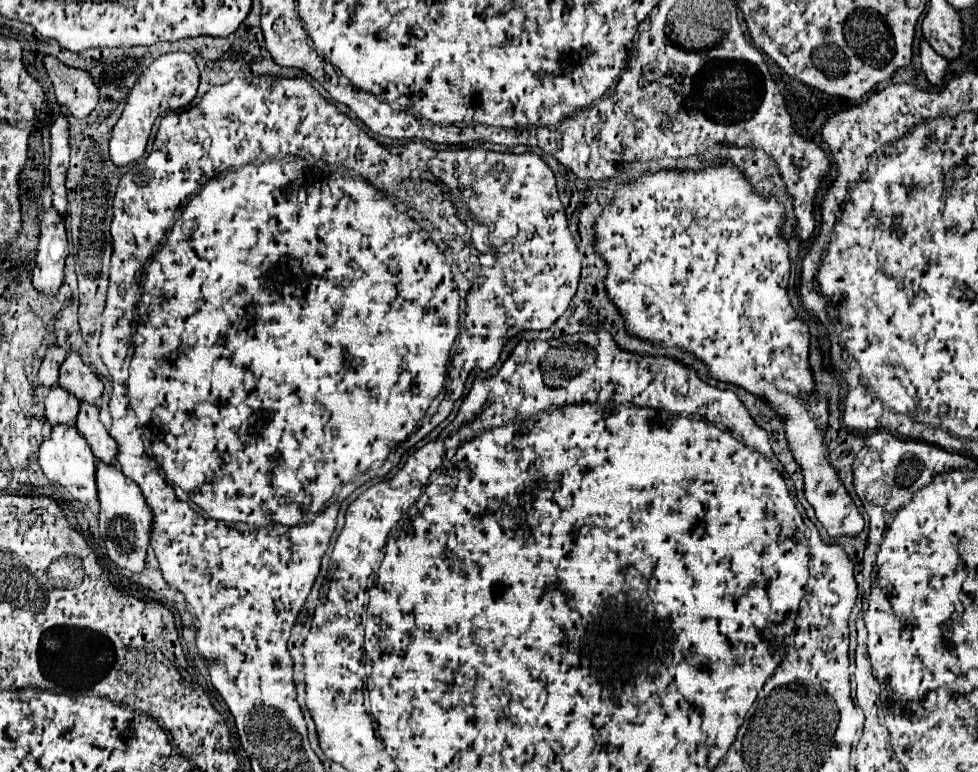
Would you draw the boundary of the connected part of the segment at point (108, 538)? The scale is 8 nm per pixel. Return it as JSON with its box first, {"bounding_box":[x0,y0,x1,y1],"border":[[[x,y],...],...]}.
{"bounding_box":[96,460,152,572],"border":[[[96,460],[96,486],[100,502],[100,532],[104,536],[110,560],[116,562],[120,568],[142,572],[146,562],[146,548],[150,546],[152,512],[140,488],[132,480],[128,480],[116,466],[104,464],[100,460]]]}

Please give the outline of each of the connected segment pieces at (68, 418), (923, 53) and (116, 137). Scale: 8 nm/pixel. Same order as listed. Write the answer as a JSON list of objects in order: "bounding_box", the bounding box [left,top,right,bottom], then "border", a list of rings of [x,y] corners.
[{"bounding_box":[44,386,80,426],"border":[[[60,386],[48,388],[44,396],[44,406],[46,406],[46,418],[52,426],[54,424],[76,424],[80,402],[76,402],[76,396],[72,396],[70,392],[64,392],[64,388]]]},{"bounding_box":[920,40,948,88],"border":[[[926,40],[920,42],[920,62],[922,62],[922,70],[928,78],[928,82],[934,84],[936,88],[942,88],[944,76],[948,74],[948,60],[942,58],[940,54],[936,54],[934,48]]]},{"bounding_box":[110,52,198,166],"border":[[[168,52],[158,56],[150,64],[150,68],[146,68],[140,80],[136,80],[136,84],[132,86],[132,94],[128,96],[126,108],[120,120],[116,122],[116,126],[112,128],[112,138],[110,138],[112,162],[116,166],[126,166],[128,162],[138,160],[146,150],[146,142],[148,142],[154,120],[164,112],[188,106],[196,96],[196,90],[198,90],[198,66],[190,54]]]}]

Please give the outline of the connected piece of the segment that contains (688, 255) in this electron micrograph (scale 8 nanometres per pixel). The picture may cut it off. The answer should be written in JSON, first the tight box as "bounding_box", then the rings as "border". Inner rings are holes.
{"bounding_box":[594,160,864,538],"border":[[[724,160],[720,166],[706,166],[700,170],[658,170],[654,174],[642,174],[636,180],[628,180],[624,182],[616,192],[614,198],[604,206],[602,214],[596,218],[594,224],[594,252],[606,260],[608,264],[608,272],[606,272],[606,294],[608,298],[616,304],[620,316],[624,316],[624,326],[626,332],[630,336],[636,336],[640,340],[646,340],[654,346],[676,346],[686,350],[688,354],[692,354],[694,358],[698,358],[700,362],[706,364],[708,374],[714,380],[720,382],[728,382],[728,384],[736,384],[740,388],[744,388],[746,392],[762,398],[784,422],[784,436],[788,440],[788,446],[792,448],[792,456],[796,460],[796,464],[802,470],[804,476],[804,496],[806,500],[812,504],[812,508],[816,510],[816,518],[820,520],[820,524],[826,528],[826,532],[836,538],[836,536],[856,536],[864,530],[864,520],[858,514],[856,504],[852,502],[850,494],[846,492],[844,484],[840,482],[836,470],[830,466],[830,458],[828,458],[828,450],[824,446],[824,432],[828,428],[828,396],[824,396],[822,392],[816,390],[816,382],[814,382],[814,374],[808,362],[808,354],[810,354],[810,330],[808,330],[808,322],[802,320],[792,304],[790,304],[790,296],[788,296],[788,278],[790,278],[790,258],[788,258],[788,242],[782,240],[780,236],[780,226],[784,224],[784,206],[774,198],[774,196],[762,196],[754,190],[754,186],[750,184],[750,180],[744,176],[742,170],[738,170],[730,160]],[[744,210],[752,210],[752,216],[744,216]]]}

